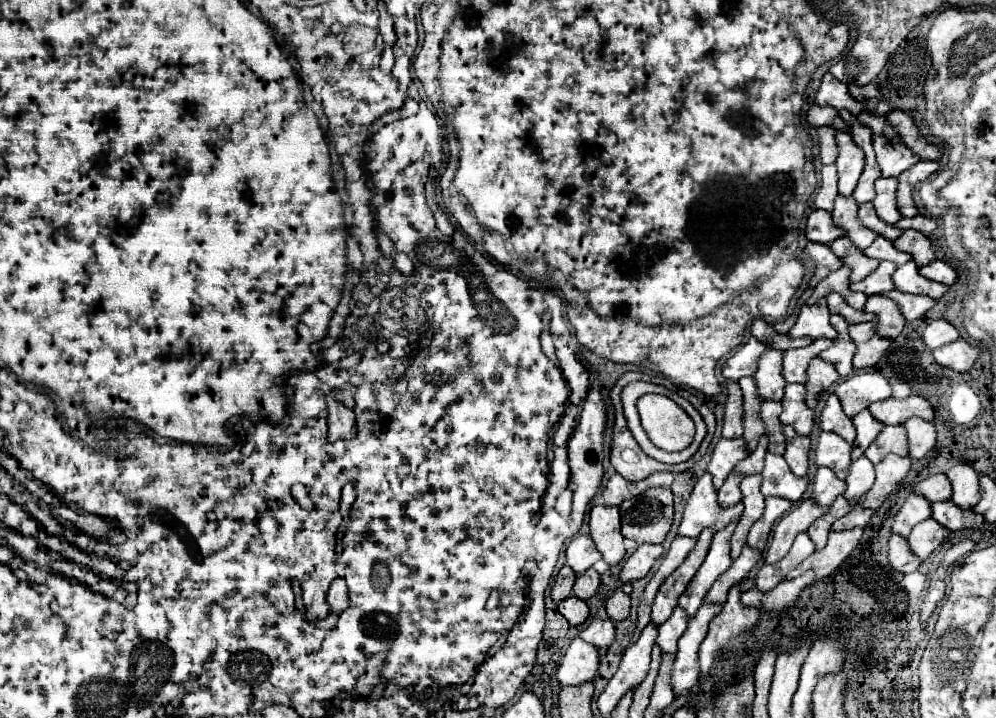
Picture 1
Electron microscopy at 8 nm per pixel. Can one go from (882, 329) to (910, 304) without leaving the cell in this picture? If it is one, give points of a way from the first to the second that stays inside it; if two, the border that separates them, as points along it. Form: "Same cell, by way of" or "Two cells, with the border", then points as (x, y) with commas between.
Two cells, with the border (884, 294), (885, 297), (897, 303), (904, 320), (908, 322)

